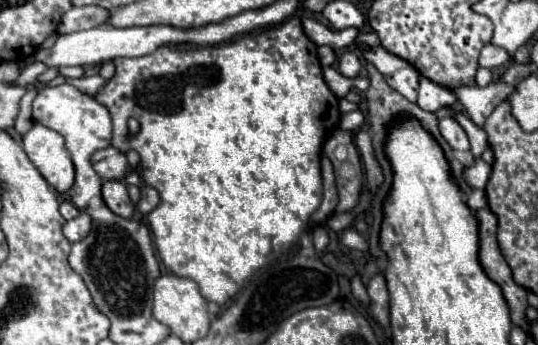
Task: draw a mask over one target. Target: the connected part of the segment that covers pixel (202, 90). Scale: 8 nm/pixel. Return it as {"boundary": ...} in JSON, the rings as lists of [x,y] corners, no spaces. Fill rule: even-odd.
{"boundary":[[[290,17],[280,25],[274,25],[260,33],[242,35],[227,44],[200,46],[195,49],[178,49],[178,47],[162,45],[154,53],[138,59],[114,59],[114,65],[116,65],[116,75],[110,81],[106,81],[106,85],[96,93],[96,101],[106,105],[112,115],[112,123],[114,123],[112,147],[116,147],[122,153],[128,153],[130,149],[136,151],[140,155],[140,165],[142,165],[140,175],[144,183],[154,187],[160,193],[160,205],[148,213],[148,223],[152,229],[154,245],[158,249],[158,257],[167,271],[180,277],[194,279],[200,287],[200,293],[208,301],[224,305],[230,297],[234,297],[240,291],[246,279],[270,259],[270,255],[274,255],[276,251],[290,249],[290,245],[300,237],[310,215],[318,209],[322,201],[320,149],[328,139],[328,135],[338,127],[340,111],[338,111],[338,99],[328,89],[322,77],[322,67],[318,61],[318,45],[304,35],[300,17]],[[130,117],[136,117],[142,125],[136,137],[126,135],[126,121]]]}

